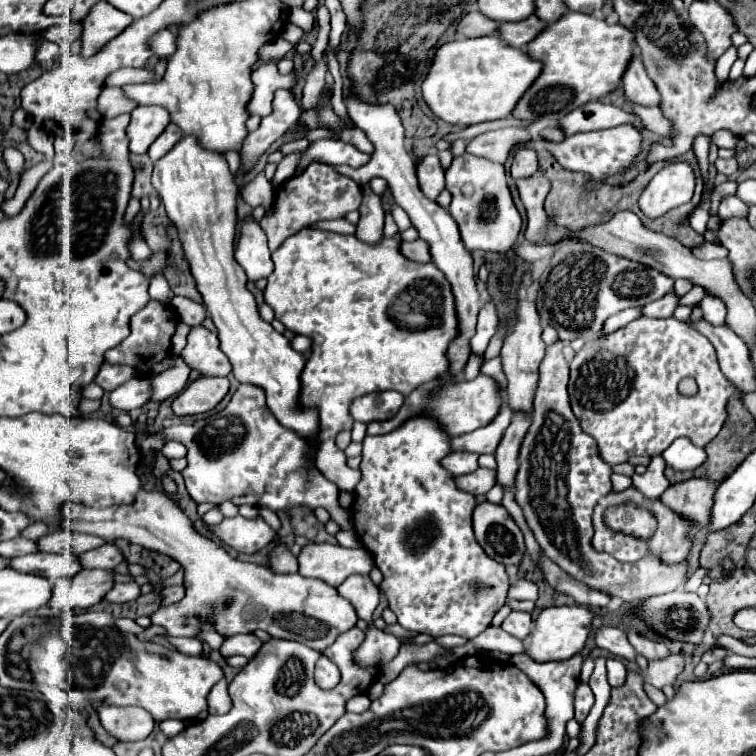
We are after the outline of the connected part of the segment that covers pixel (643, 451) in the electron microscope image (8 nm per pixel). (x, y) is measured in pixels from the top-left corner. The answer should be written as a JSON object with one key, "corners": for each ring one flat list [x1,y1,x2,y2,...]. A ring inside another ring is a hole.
{"corners":[[639,318,627,326,587,340,575,354,569,380,569,398,573,414,579,418,583,432,593,436,599,444,601,456,611,466,627,462,631,456,659,456,673,440,685,436,695,446,705,448,721,430,727,418,729,398,741,398,741,390,723,376,713,344,697,330,675,318],[693,376,697,380,697,394,683,396,677,390,681,378]]}

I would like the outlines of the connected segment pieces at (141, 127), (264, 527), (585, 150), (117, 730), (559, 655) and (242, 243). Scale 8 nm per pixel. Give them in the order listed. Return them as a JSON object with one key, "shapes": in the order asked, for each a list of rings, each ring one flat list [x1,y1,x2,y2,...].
{"shapes":[[[137,106,131,112,131,122,127,126,129,136,129,150,133,154,145,154,149,144,165,130,169,124,169,114,157,106]],[[237,514,233,518,223,518,221,524,207,526,207,530,221,542,243,554,263,550,275,538,275,530,261,516,243,518]],[[621,124,615,128,605,130,593,130,593,132,577,132,573,136,567,136,563,142,549,142,545,138,537,138,537,142,553,154,553,158,567,170,573,172,587,172,595,180,605,180,611,174,617,174,625,170,639,154,641,136,631,124]],[[105,706,99,710,99,720,121,742,145,740,155,726,153,716,139,706]],[[559,606,559,608,545,608,537,620,535,630,531,632,529,646,525,648,525,654,533,658,535,662,549,662,549,660,565,660,575,656,583,646,591,632,591,624,595,620,595,614,589,612,583,606]],[[247,214,243,218,241,234,235,248,235,260,247,272,247,278,251,282,255,282,257,278,267,278,273,270,271,252,267,248,267,236,259,220,253,218,253,214]]]}

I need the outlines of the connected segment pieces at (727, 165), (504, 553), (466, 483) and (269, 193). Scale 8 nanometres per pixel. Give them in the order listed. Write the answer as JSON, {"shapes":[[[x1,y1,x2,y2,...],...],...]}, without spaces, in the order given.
{"shapes":[[[729,158,729,160,717,160,715,162,715,166,717,166,717,172,719,174,725,174,725,176,731,176,731,174,735,174,735,170,737,170,737,160,735,158]],[[481,502,473,508,473,530,481,548,501,564,519,564,525,552,523,534,501,504]],[[477,468,475,472,455,476,455,486,463,492,471,492,473,496,483,496,487,490,495,486,495,470]],[[261,170,253,180,245,182,241,188,239,188,239,194,241,198,249,204,249,206,259,206,263,204,265,208,273,202,273,190,271,190,271,184,267,182,265,178,265,172]]]}

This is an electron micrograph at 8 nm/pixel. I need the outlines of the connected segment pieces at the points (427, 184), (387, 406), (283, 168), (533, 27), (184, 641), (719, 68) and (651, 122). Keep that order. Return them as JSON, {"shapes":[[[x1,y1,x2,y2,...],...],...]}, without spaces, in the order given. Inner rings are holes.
{"shapes":[[[435,154,425,156,417,164,417,180,419,180,421,192,429,200,435,200,439,196,439,192,445,188,445,172,439,166,439,158]],[[373,392,355,398,349,410,355,420,363,418,363,422,367,424,373,420,387,420,389,416,395,416,403,400,405,398,399,392]],[[300,152,284,155,277,165,273,180,277,183,283,183,285,180,291,178,296,172,296,167,301,156,302,153]],[[529,16,519,22,503,22,499,28,499,38,513,48,525,48,525,44,529,44,529,40,533,40,541,28,545,28,545,24,541,24,537,16]],[[167,638,167,642,171,642,183,654,193,654,193,656,203,654,201,640,197,640,197,638]],[[731,46,719,59,717,59,715,64,715,74,719,84,723,84,727,81,730,69,737,58,737,48]],[[629,102,629,106,641,118,641,122,647,130,653,130,659,136,669,136,671,134,671,124,661,114,661,110,657,106,651,108,651,106,641,106,641,104,631,104,631,102]]]}

